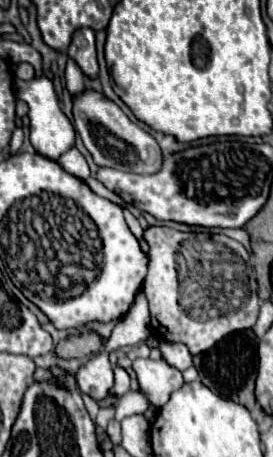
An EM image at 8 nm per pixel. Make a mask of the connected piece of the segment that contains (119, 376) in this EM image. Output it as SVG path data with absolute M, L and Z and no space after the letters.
M116 367L116 369L114 369L114 385L112 385L112 389L110 389L110 395L120 397L120 395L124 395L124 393L128 393L128 391L130 391L130 377L128 377L128 373L126 373L124 369Z

